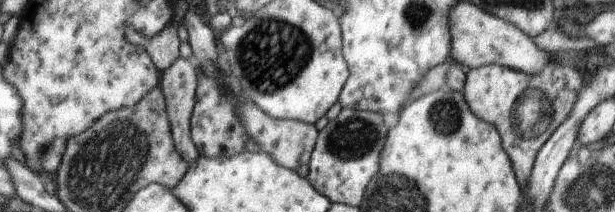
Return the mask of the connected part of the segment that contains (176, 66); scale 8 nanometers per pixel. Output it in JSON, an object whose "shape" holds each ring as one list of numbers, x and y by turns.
{"shape":[[180,56,180,59,176,59,166,71,163,71,164,77,160,77,160,86,164,90,164,97,167,97,175,149,189,166,194,165,199,157,189,126,196,103,197,70,198,67,193,59]]}

